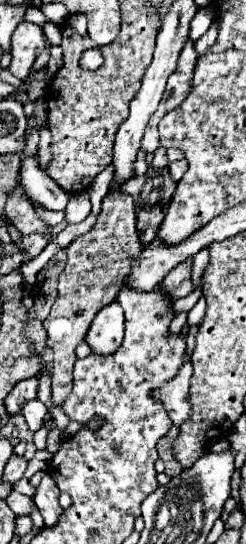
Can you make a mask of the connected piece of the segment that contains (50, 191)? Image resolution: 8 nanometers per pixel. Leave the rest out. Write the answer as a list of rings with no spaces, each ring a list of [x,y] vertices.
[[[23,158],[19,178],[19,184],[23,184],[25,194],[33,202],[45,206],[47,210],[65,210],[69,194],[39,168],[37,158]]]

